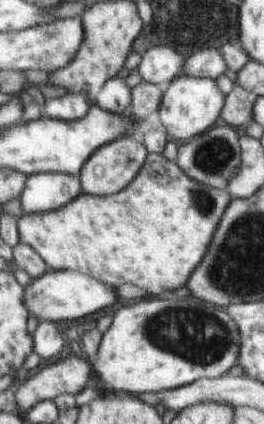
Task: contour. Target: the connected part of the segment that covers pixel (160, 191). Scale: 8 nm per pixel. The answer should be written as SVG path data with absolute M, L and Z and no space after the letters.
M148 153L141 171L134 180L121 191L111 195L91 195L82 193L75 201L68 203L57 211L51 213L28 213L18 222L19 242L27 244L37 253L47 264L48 270L57 272L62 271L81 271L90 275L93 279L102 281L111 287L119 287L123 284L131 284L144 290L151 296L158 296L162 292L170 292L176 288L185 286L190 273L199 265L202 257L207 253L207 248L211 245L212 237L219 226L219 220L223 217L223 212L227 209L228 203L232 200L231 194L227 189L217 189L208 185L203 185L197 180L192 180L179 166L177 162L171 162L164 155Z

